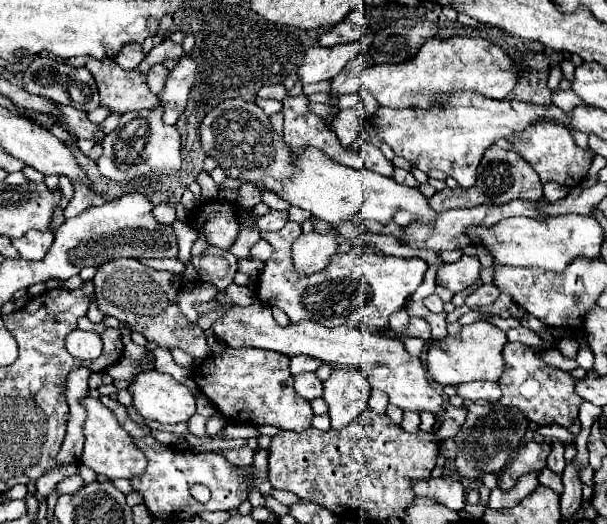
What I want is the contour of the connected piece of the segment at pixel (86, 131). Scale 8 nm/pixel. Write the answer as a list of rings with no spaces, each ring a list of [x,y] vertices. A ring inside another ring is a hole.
[[[57,105],[59,109],[59,123],[65,125],[75,137],[83,137],[83,139],[93,139],[93,135],[97,133],[97,125],[93,125],[87,119],[87,113],[81,109],[75,109],[71,105]]]

